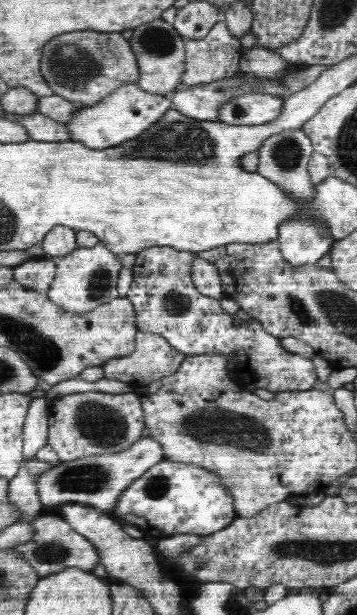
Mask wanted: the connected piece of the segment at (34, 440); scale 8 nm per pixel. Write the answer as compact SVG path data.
M36 397L28 406L28 414L24 420L22 437L24 437L23 456L32 458L49 438L48 407L45 397Z

